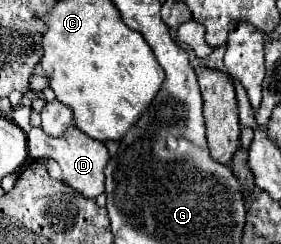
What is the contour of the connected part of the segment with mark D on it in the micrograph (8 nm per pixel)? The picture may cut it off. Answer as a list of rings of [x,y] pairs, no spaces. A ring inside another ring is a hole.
[[[70,127],[66,133],[62,133],[62,137],[50,137],[46,135],[42,129],[30,129],[26,133],[28,139],[28,153],[32,155],[46,155],[52,157],[60,167],[62,167],[62,179],[76,189],[78,193],[82,193],[88,199],[96,199],[100,193],[104,193],[104,165],[108,163],[110,155],[104,143],[98,143],[94,139],[90,139],[88,135],[84,135],[80,129]]]

